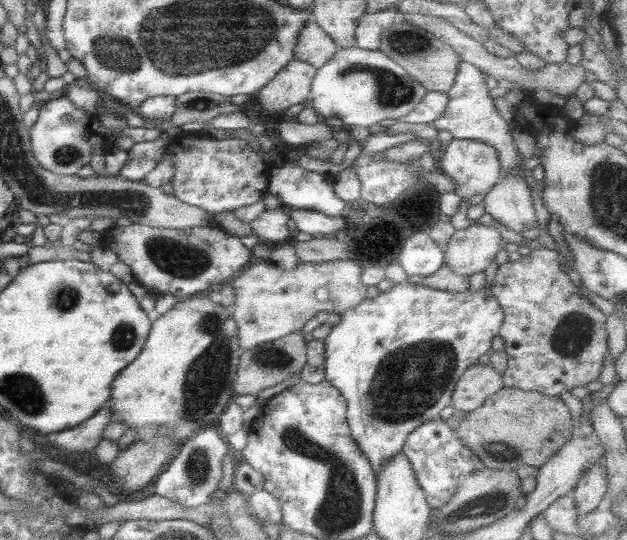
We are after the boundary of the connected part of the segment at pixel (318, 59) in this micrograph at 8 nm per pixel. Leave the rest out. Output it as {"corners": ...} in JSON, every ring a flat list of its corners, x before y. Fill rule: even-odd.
{"corners":[[308,16,308,20,298,34,292,59,305,61,319,68,331,58,337,46]]}

